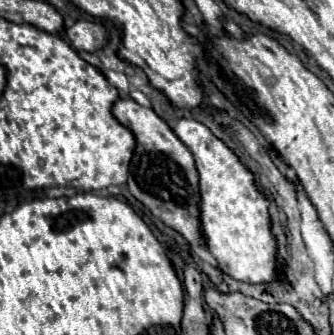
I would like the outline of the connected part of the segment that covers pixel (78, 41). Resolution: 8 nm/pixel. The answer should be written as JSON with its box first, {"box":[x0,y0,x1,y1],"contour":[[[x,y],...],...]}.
{"box":[64,21,108,53],"contour":[[[76,21],[72,27],[64,31],[64,37],[76,51],[88,51],[88,53],[100,49],[108,41],[106,29],[92,21]]]}

